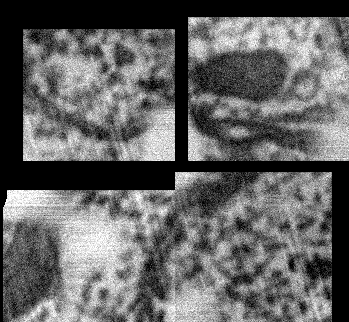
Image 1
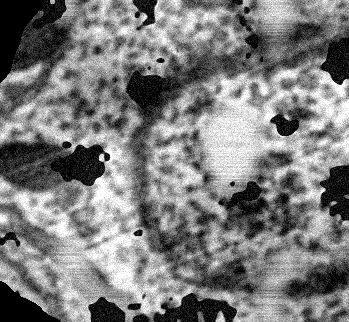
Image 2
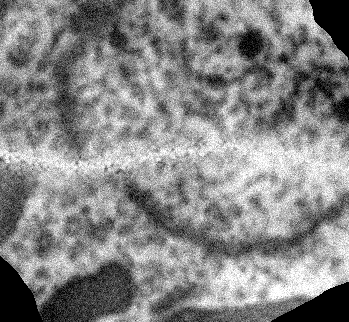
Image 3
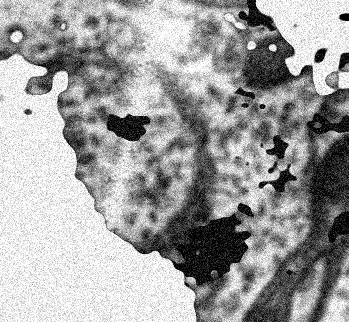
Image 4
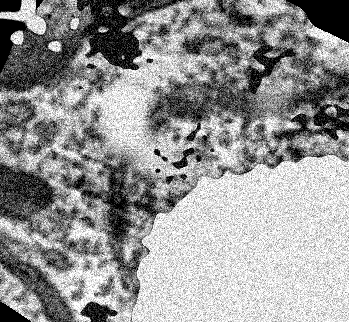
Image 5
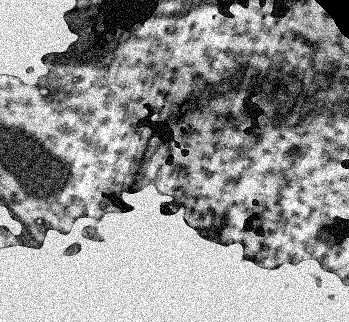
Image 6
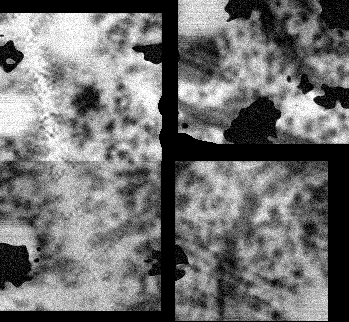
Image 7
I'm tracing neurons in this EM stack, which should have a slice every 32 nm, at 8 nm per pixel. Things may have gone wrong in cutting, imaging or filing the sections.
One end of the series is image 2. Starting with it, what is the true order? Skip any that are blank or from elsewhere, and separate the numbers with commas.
2, 4, 5, 1, 6, 3, 7

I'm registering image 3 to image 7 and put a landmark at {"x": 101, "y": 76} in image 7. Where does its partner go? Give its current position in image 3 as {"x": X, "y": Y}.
{"x": 251, "y": 17}

